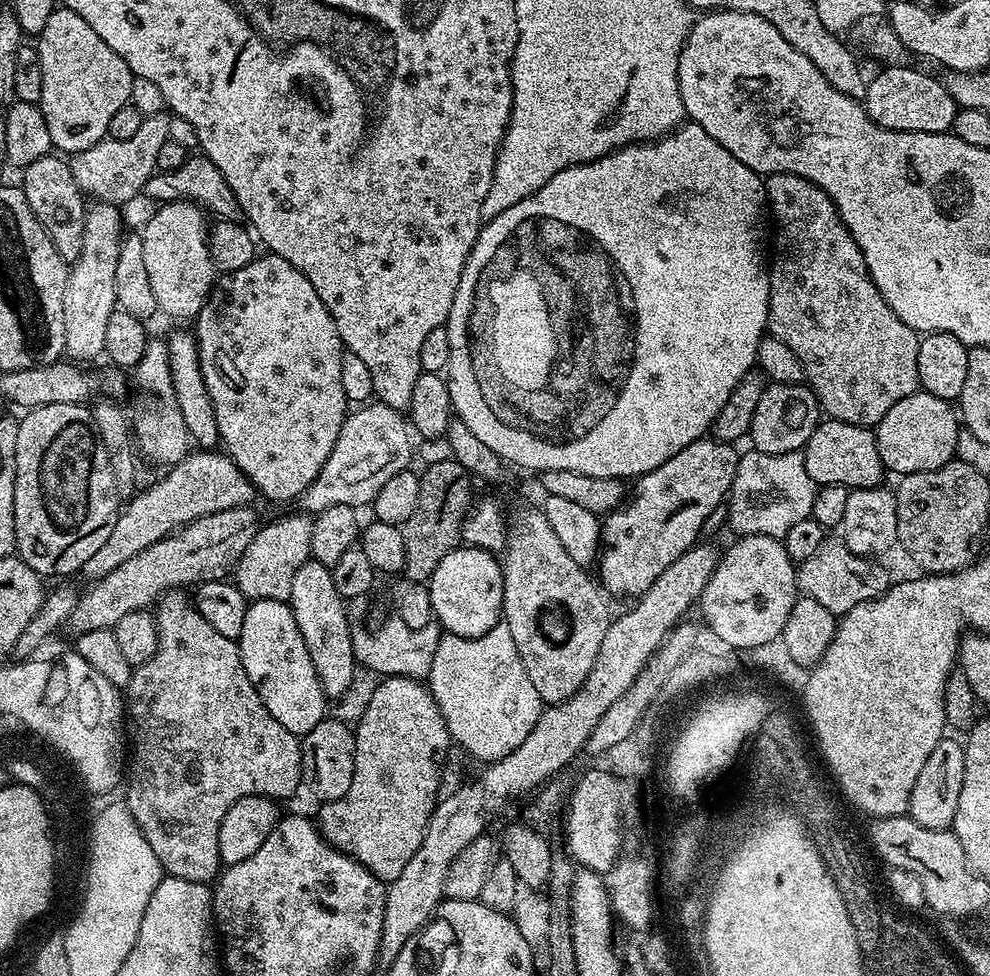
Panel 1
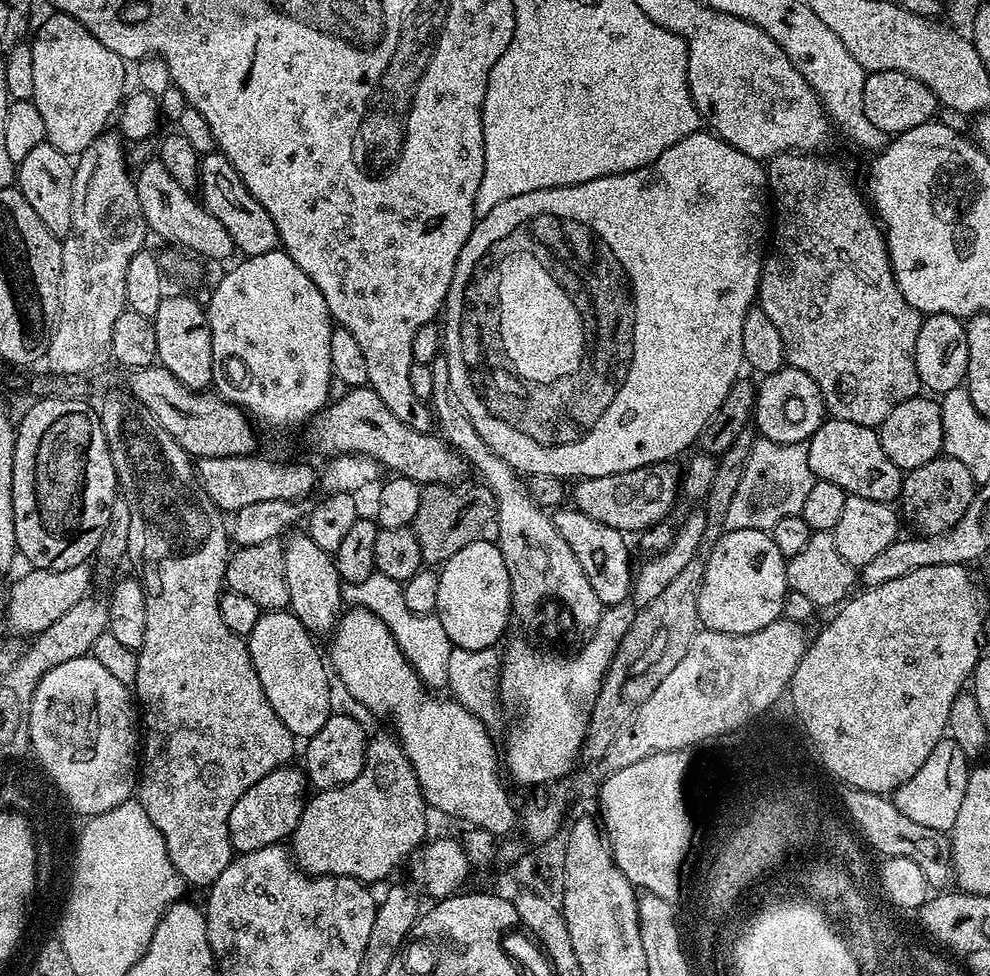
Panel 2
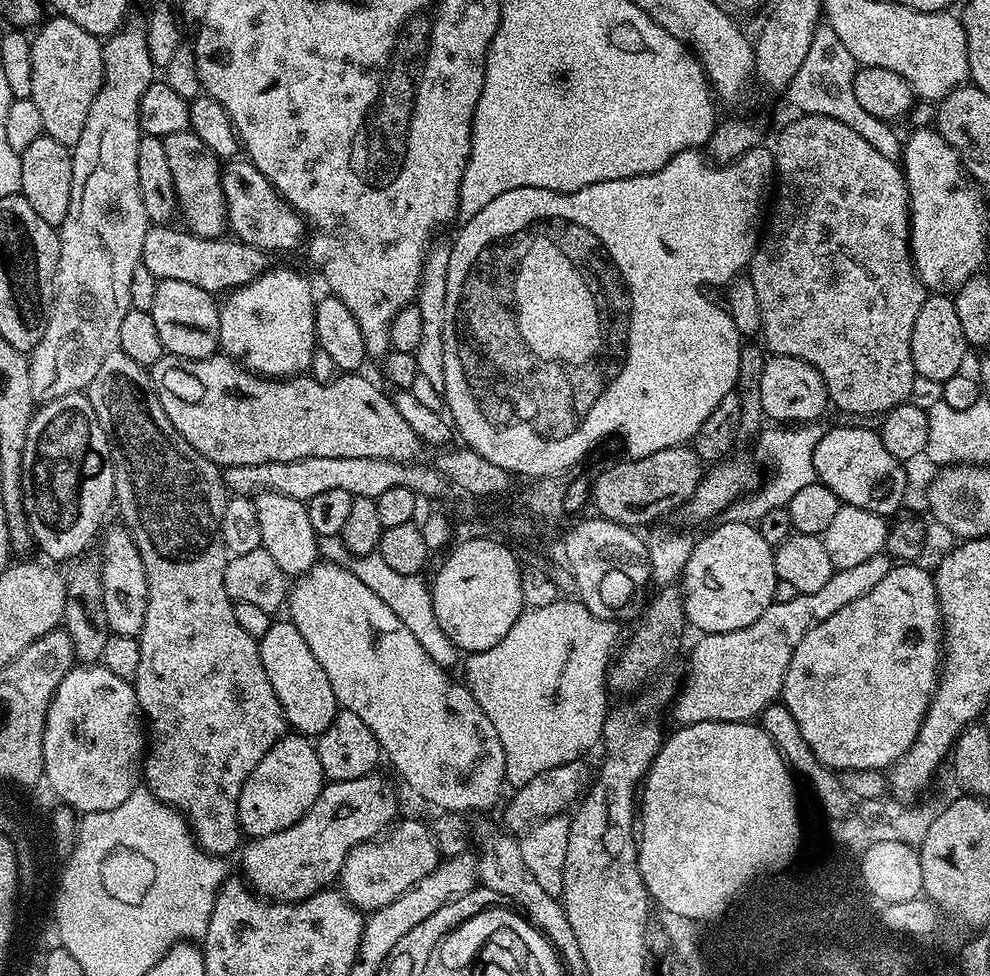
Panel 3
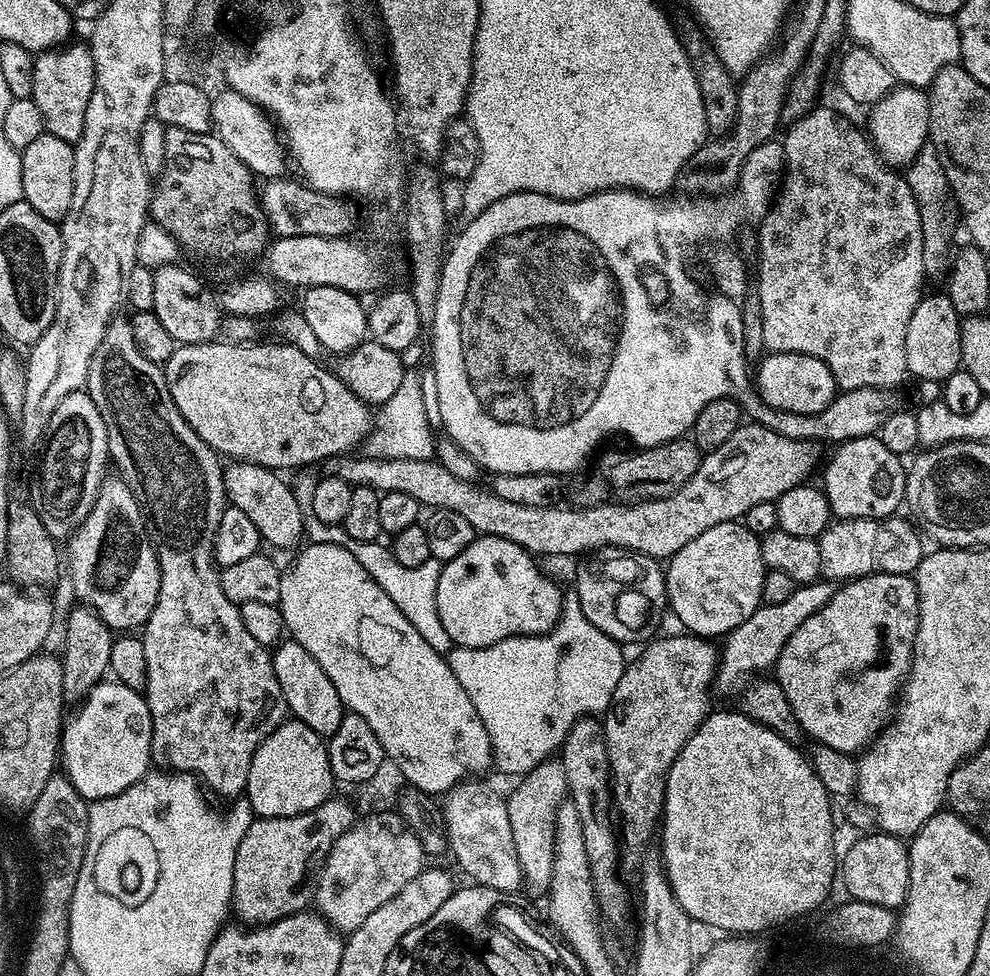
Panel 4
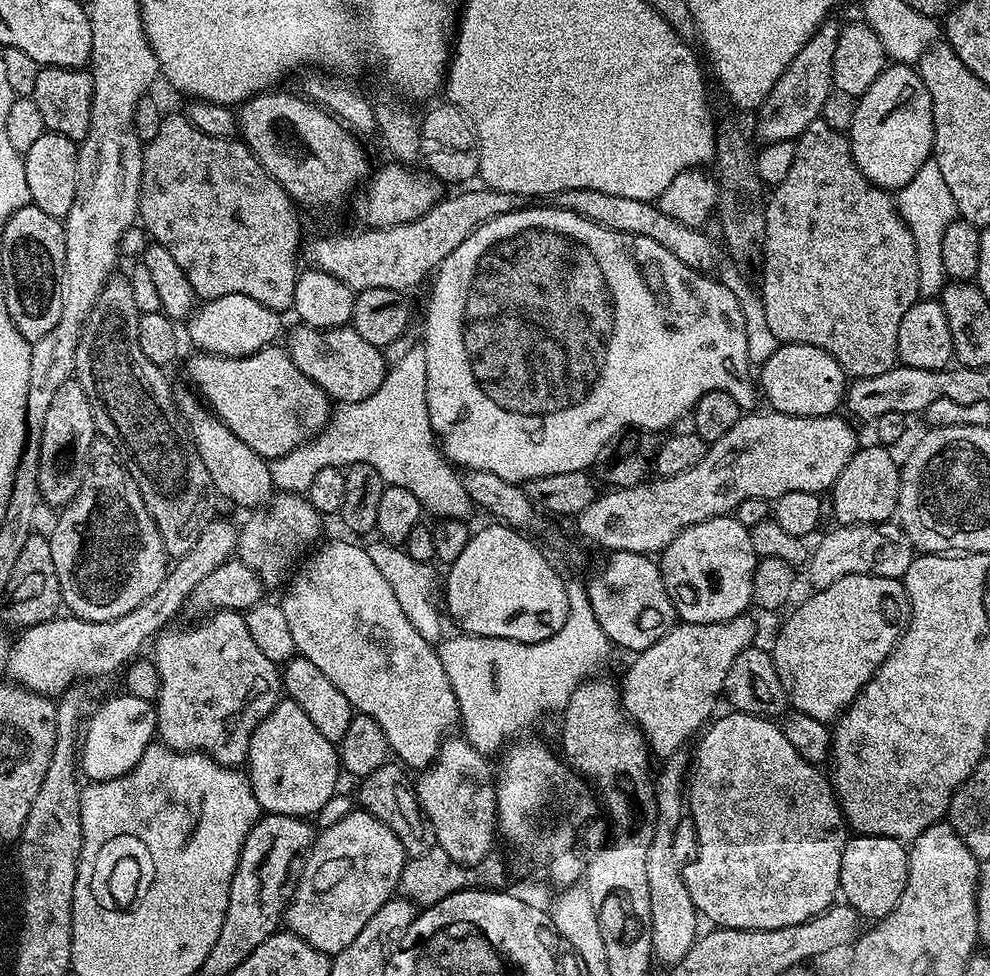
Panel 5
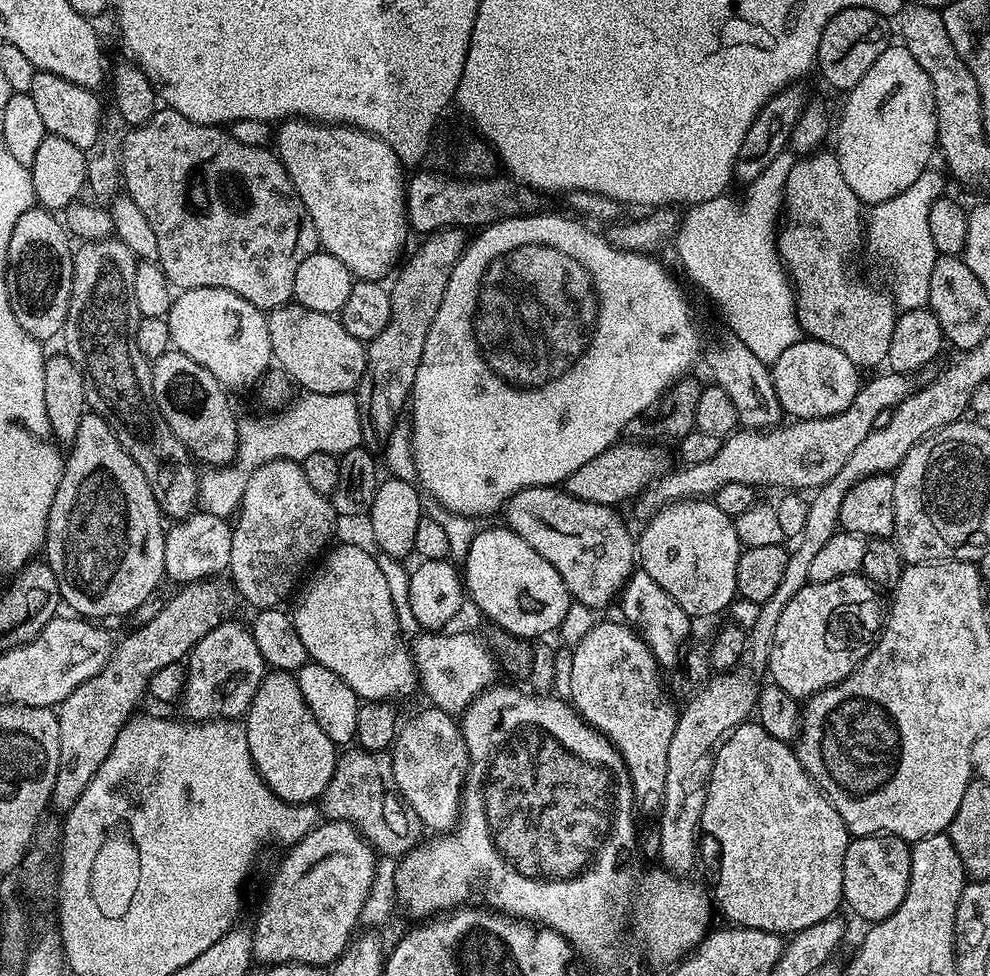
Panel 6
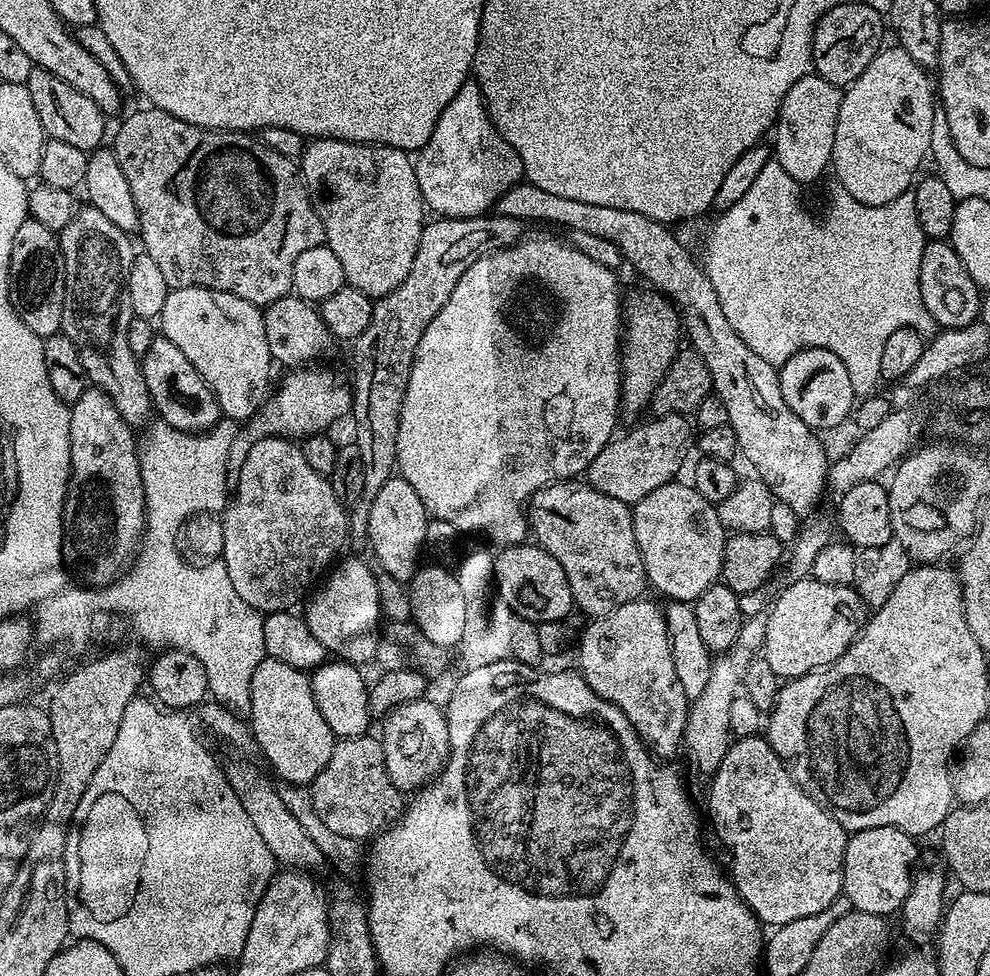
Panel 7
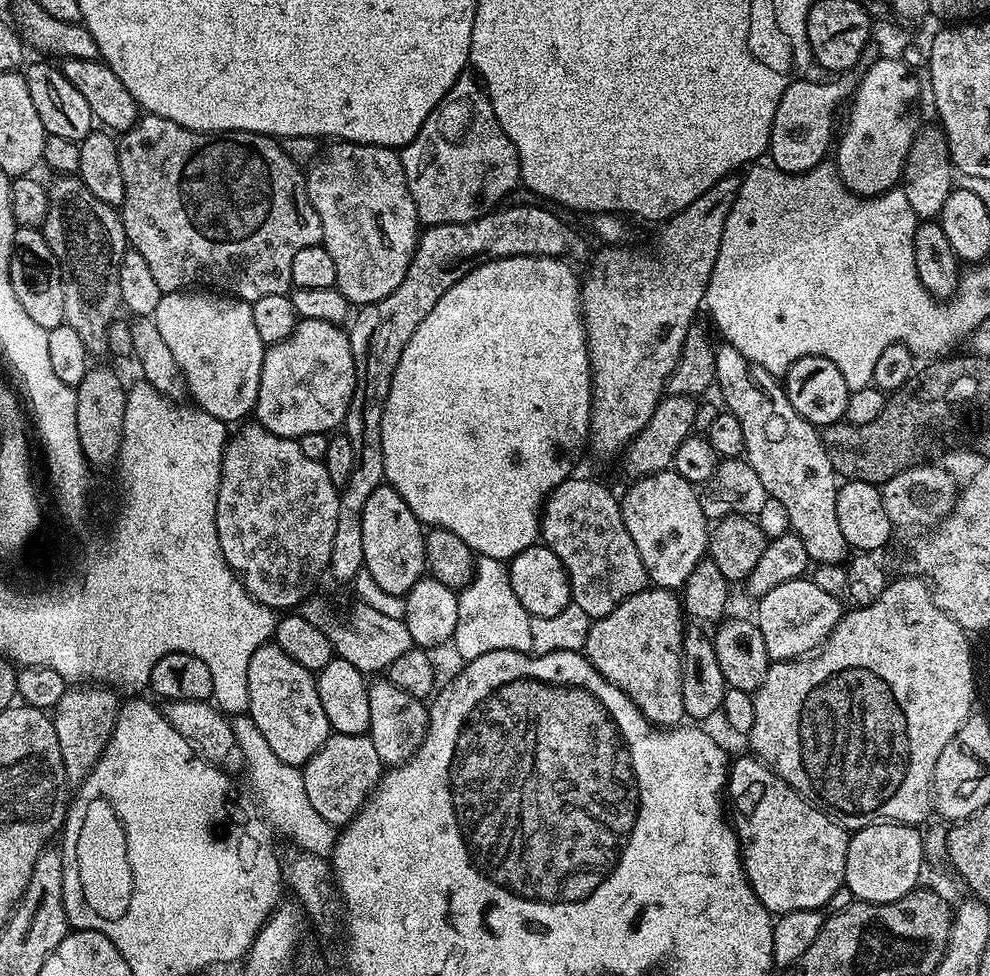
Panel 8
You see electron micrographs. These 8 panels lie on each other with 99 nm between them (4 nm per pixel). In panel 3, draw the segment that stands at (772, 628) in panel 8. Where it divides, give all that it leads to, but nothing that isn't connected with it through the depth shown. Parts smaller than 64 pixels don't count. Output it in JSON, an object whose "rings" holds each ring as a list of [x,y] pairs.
{"rings":[[[900,562],[892,566],[889,573],[882,578],[878,586],[874,586],[868,593],[855,598],[849,605],[842,607],[837,613],[830,615],[825,621],[819,621],[798,642],[797,648],[790,658],[789,669],[786,670],[782,691],[782,703],[794,714],[794,722],[798,722],[798,730],[802,730],[802,738],[810,742],[810,750],[833,770],[858,771],[881,769],[888,770],[896,761],[904,758],[910,746],[916,741],[924,715],[928,712],[928,704],[936,690],[938,673],[942,667],[942,621],[940,618],[940,599],[936,596],[936,581],[933,573],[924,568],[919,568],[916,562]]]}

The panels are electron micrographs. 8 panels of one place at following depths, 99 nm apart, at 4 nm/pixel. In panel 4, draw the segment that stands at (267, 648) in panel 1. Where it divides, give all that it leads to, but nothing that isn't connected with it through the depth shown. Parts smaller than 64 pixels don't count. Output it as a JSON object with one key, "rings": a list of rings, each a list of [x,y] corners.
{"rings":[[[288,638],[275,645],[271,657],[274,678],[278,678],[287,711],[295,719],[310,726],[310,730],[314,730],[319,736],[332,736],[334,730],[338,730],[338,722],[342,722],[346,709],[338,698],[338,690],[334,690],[334,682],[326,678],[326,670],[318,666],[314,654],[310,654],[310,650],[306,650],[306,646],[302,646],[298,641]]]}

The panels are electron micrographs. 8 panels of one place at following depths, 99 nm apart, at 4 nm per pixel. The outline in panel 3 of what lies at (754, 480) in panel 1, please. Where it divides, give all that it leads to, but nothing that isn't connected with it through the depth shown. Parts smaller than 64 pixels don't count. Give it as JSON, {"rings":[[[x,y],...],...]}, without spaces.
{"rings":[[[808,422],[801,426],[768,426],[761,431],[758,444],[764,447],[764,456],[772,460],[772,473],[767,473],[761,487],[740,497],[736,503],[729,506],[726,513],[728,520],[739,524],[758,522],[762,514],[770,510],[787,508],[790,498],[802,490],[802,486],[810,486],[816,480],[814,470],[814,450],[816,444],[824,437],[826,428],[820,422]]]}

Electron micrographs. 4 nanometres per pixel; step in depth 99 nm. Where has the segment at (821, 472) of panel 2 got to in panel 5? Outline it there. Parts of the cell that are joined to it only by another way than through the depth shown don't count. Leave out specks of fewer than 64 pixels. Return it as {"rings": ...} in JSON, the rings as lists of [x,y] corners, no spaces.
{"rings":[[[884,446],[872,448],[857,447],[856,453],[846,462],[846,470],[838,474],[832,483],[832,512],[836,515],[835,523],[841,524],[870,524],[880,526],[883,520],[897,515],[899,502],[899,480],[901,465],[891,456],[889,449]]]}

